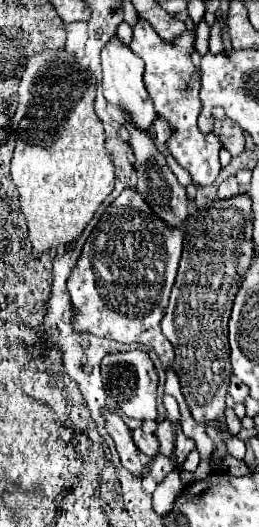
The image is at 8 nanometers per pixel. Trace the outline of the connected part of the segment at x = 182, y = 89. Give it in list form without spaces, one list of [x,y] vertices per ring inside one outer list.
[[[140,18],[140,22],[134,28],[134,38],[130,44],[130,50],[140,56],[146,64],[144,70],[144,84],[150,92],[150,98],[154,100],[154,108],[160,118],[164,118],[170,124],[170,138],[168,138],[168,150],[176,158],[176,162],[186,168],[194,182],[198,186],[212,184],[220,172],[220,140],[212,133],[204,134],[198,130],[198,114],[200,114],[200,80],[198,72],[192,64],[192,52],[194,52],[194,40],[196,34],[185,30],[174,42],[162,40],[156,30]]]

